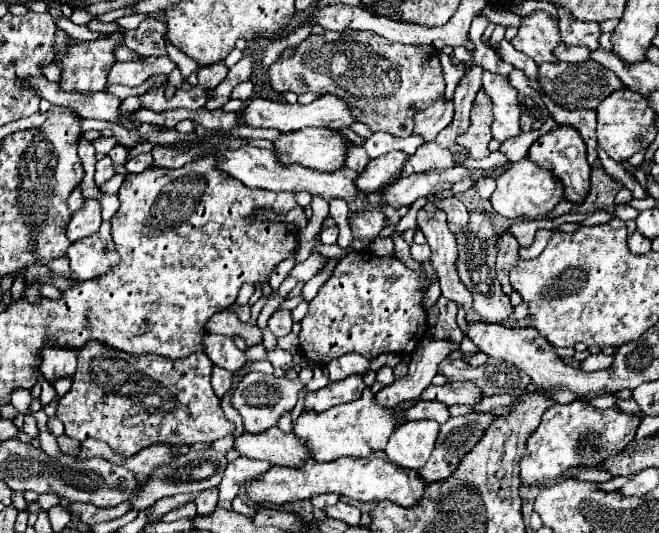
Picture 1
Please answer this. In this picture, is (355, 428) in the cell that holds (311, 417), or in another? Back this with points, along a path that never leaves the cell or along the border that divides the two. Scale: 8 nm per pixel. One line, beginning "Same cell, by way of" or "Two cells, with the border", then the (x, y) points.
Same cell, by way of (332, 433)

